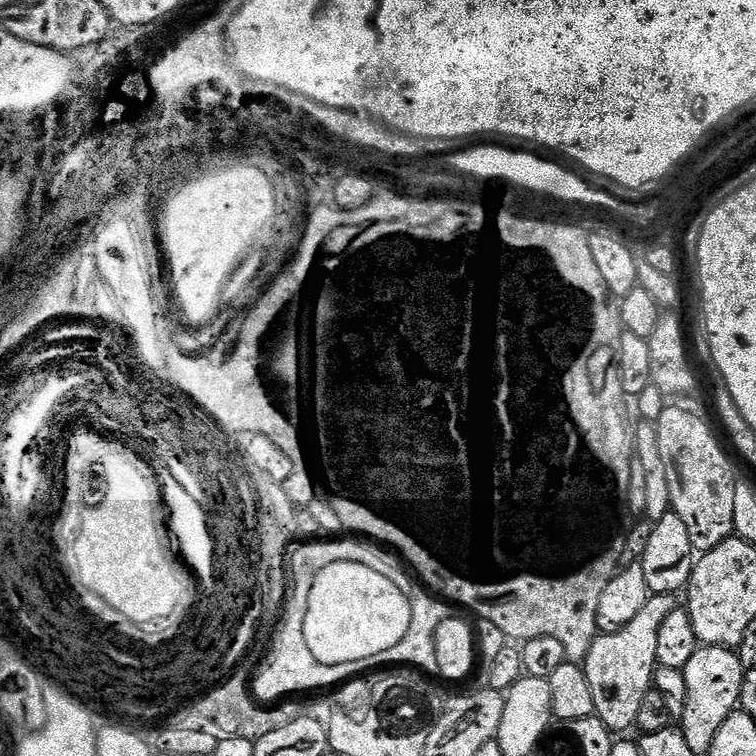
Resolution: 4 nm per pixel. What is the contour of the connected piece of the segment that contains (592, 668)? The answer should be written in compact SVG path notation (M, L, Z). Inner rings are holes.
M629 626L617 632L606 632L597 635L590 646L587 660L582 667L590 682L590 694L594 694L594 713L597 720L602 721L608 731L613 734L624 732L635 725L638 710L642 706L642 698L653 687L658 663L657 633L651 628Z

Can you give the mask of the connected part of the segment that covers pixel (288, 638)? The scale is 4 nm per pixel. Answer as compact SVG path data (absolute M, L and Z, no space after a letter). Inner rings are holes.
M320 538L315 542L304 542L308 544L298 545L299 543L297 543L291 549L290 559L286 564L287 571L290 573L290 587L284 597L282 612L278 616L280 625L275 644L292 644L292 648L280 648L280 652L276 652L276 648L272 647L272 657L264 665L262 682L260 683L260 689L266 695L288 698L291 697L288 696L291 692L312 692L315 688L328 688L331 684L340 686L353 679L345 664L338 666L326 666L322 662L308 664L308 656L304 656L304 664L300 664L300 652L304 652L306 636L300 636L300 620L292 620L292 616L300 616L300 592L314 590L314 578L318 574L322 574L322 570L326 570L326 566L334 566L338 562L368 564L370 570L378 570L378 574L390 578L402 589L414 582L413 577L406 571L405 561L395 551L389 550L379 543L369 542L364 538L338 539L342 538ZM404 568L406 573L404 573Z

